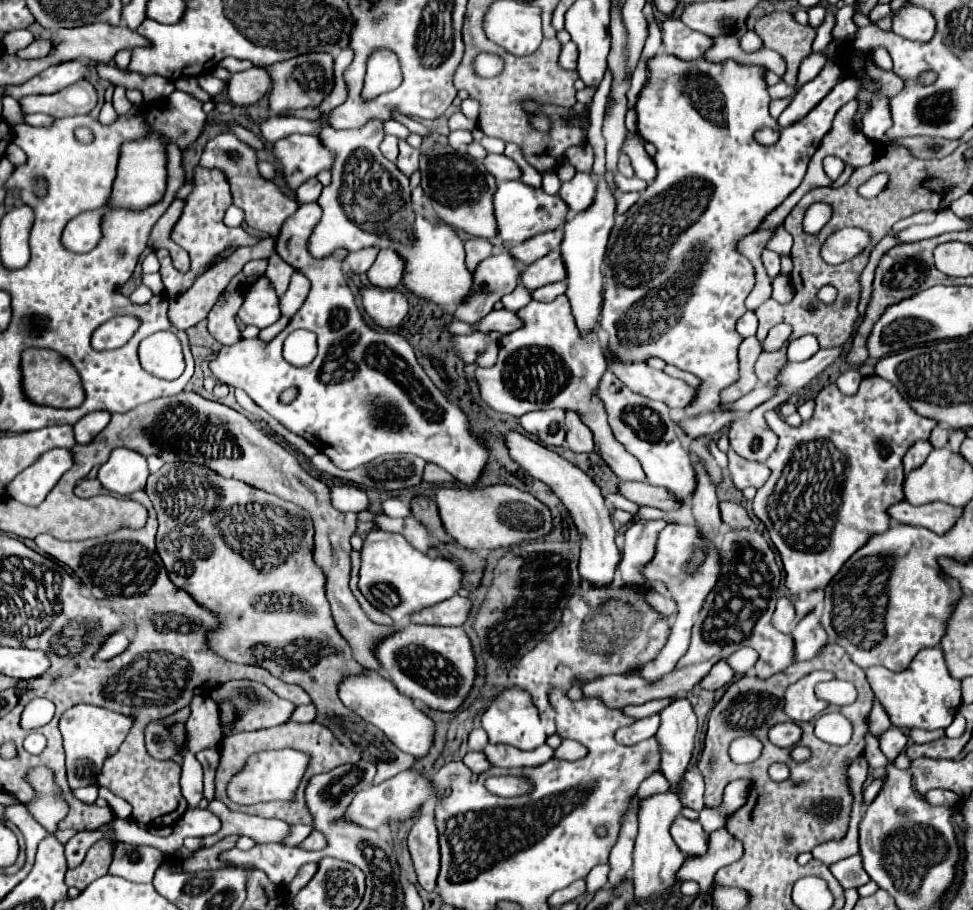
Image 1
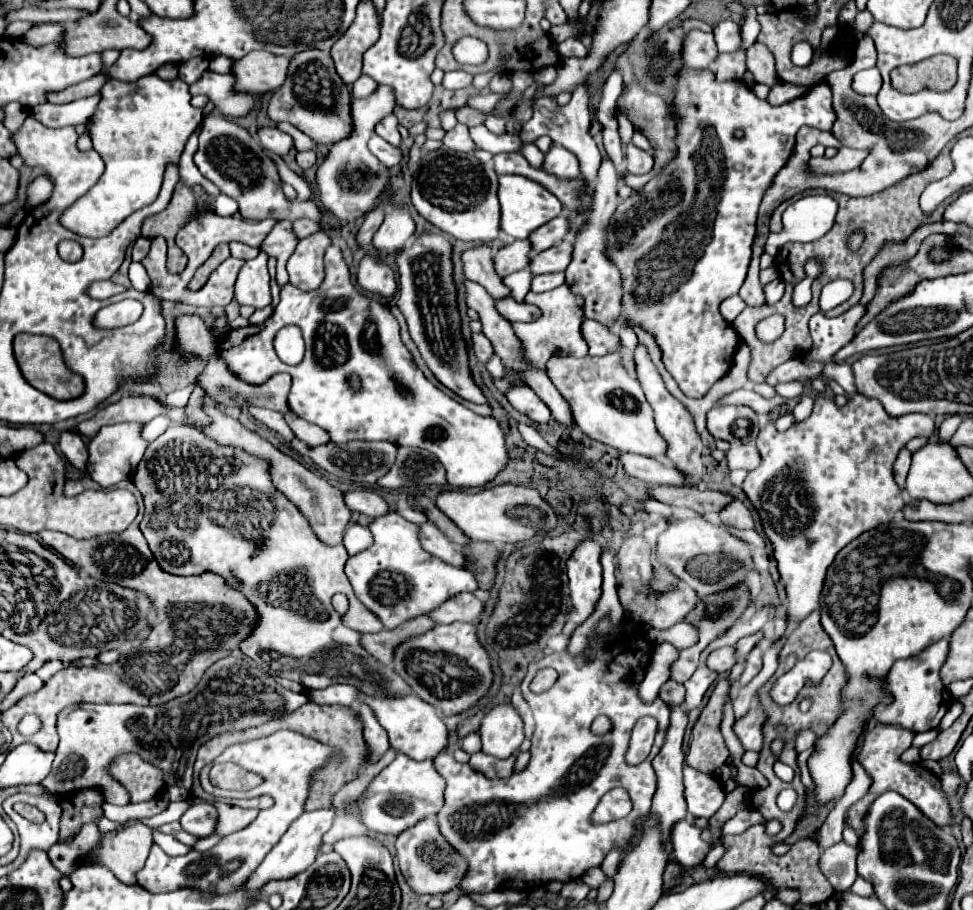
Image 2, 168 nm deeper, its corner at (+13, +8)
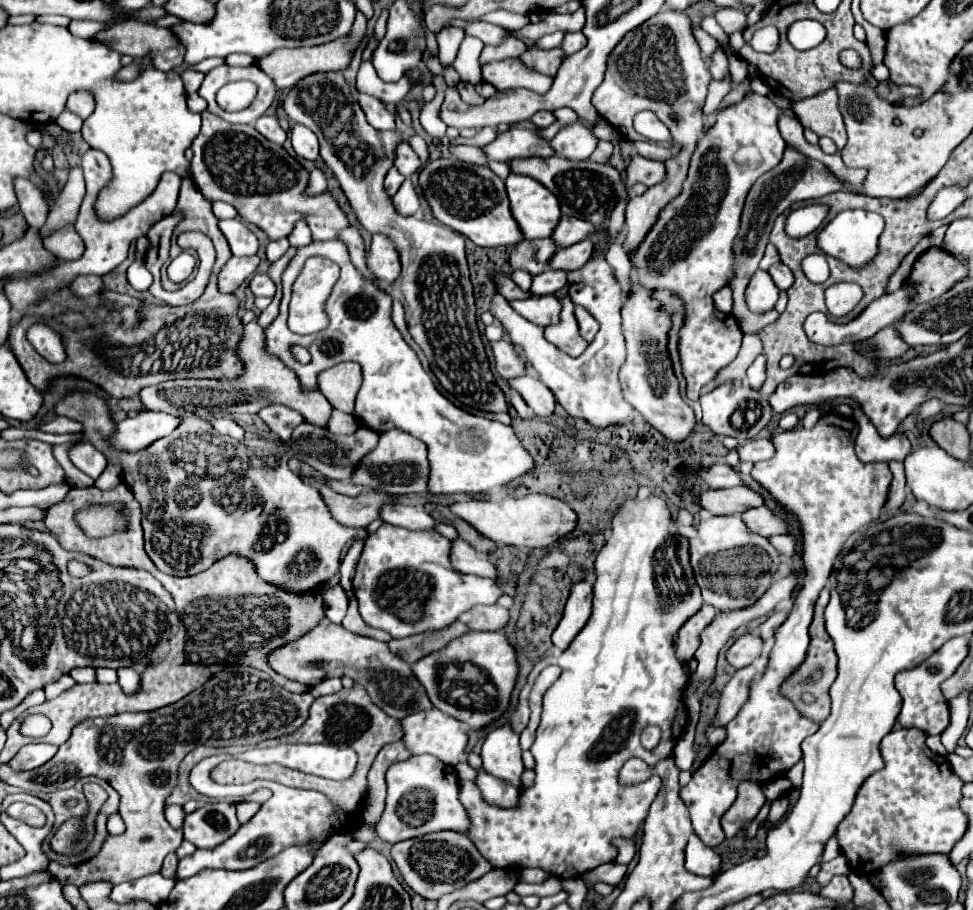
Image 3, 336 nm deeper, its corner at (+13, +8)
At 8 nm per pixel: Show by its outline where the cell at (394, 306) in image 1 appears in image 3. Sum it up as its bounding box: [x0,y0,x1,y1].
[367,236,401,284]

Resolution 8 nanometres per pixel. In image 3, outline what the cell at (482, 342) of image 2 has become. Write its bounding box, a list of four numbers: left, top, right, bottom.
[491,340,525,378]

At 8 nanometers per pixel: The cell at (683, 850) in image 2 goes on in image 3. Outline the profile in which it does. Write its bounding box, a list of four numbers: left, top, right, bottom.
[685,834,721,876]

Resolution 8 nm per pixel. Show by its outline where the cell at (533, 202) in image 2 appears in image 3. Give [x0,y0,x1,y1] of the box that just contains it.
[505,174,561,238]

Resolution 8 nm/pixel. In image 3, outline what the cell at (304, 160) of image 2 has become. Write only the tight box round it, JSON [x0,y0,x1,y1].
[291,126,319,160]

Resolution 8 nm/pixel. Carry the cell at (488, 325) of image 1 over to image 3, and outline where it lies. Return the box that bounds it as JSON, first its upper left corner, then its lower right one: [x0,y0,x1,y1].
[509,296,561,326]

